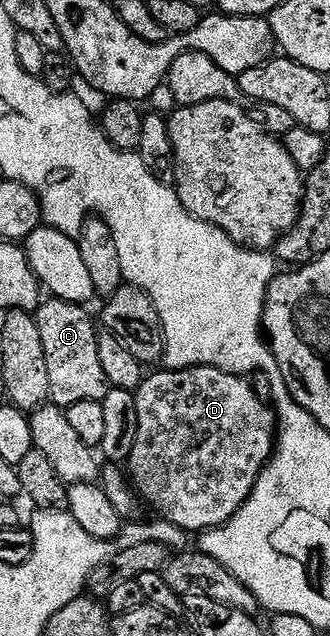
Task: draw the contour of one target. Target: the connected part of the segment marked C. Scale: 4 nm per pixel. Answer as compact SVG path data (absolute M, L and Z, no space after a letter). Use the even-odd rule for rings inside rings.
M50 297L36 312L40 342L44 344L44 361L48 361L50 403L55 407L65 409L79 401L101 403L102 398L112 390L108 377L104 377L104 368L100 365L100 331L95 316L93 319L86 310L83 304Z

